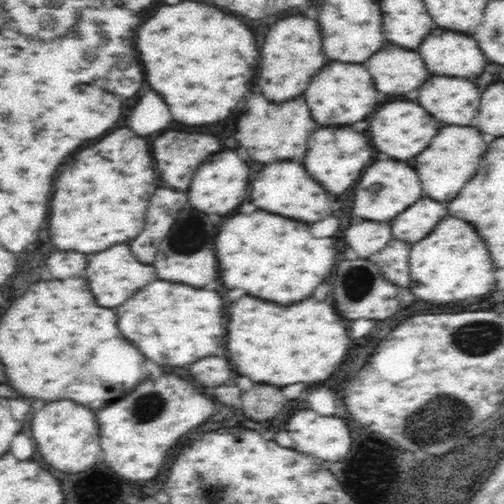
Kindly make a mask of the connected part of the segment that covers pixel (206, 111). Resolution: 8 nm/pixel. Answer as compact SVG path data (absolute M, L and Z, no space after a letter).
M198 2L160 6L156 14L138 28L136 50L150 74L146 82L164 96L174 120L190 126L206 126L228 118L238 102L248 94L258 72L258 46L252 30L242 24L242 20Z

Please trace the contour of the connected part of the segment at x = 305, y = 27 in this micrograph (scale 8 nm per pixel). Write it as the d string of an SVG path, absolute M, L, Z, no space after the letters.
M288 16L270 26L266 34L266 40L260 48L260 72L256 86L272 102L292 100L308 88L312 74L316 74L326 62L328 60L322 50L322 34L318 22L306 16Z

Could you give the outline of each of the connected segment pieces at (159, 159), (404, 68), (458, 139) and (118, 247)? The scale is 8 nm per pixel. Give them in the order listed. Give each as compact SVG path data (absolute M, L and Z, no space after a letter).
M176 130L164 132L152 142L156 168L172 188L188 188L198 166L220 150L220 140L214 136Z
M386 44L366 62L376 88L382 94L406 94L430 78L424 60L416 50Z
M444 126L438 130L438 136L430 146L414 158L414 168L422 180L424 194L438 202L454 200L462 186L476 174L480 158L484 156L488 144L482 140L482 134L474 126Z
M114 244L112 248L108 248L104 252L88 256L86 278L88 278L90 286L92 286L92 292L96 296L98 306L114 308L114 306L124 304L136 290L140 290L146 284L154 282L156 274L154 274L154 268L150 264L140 264L134 258L134 254L132 254L132 250L130 250L128 244Z

